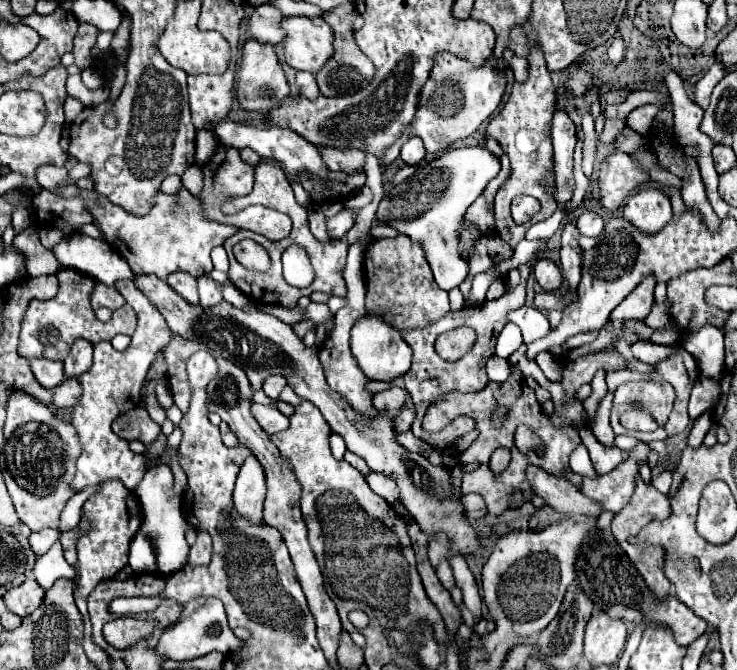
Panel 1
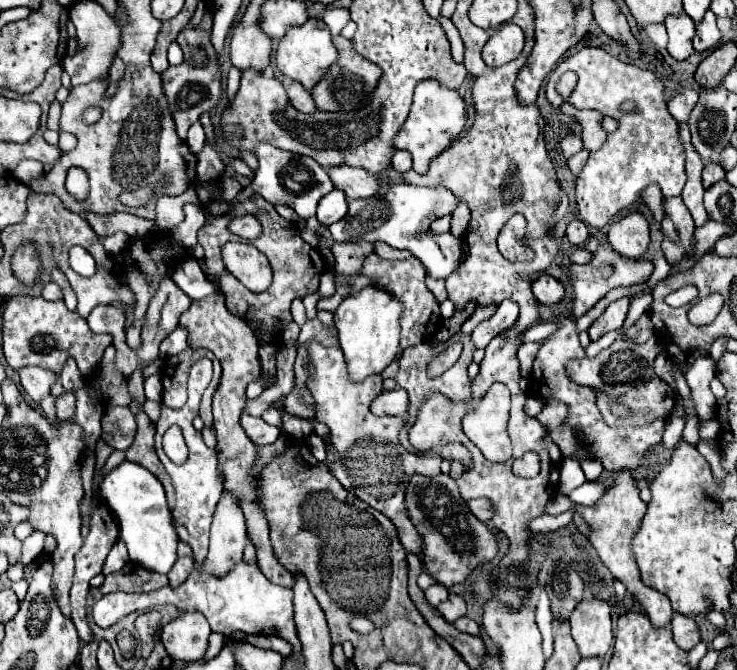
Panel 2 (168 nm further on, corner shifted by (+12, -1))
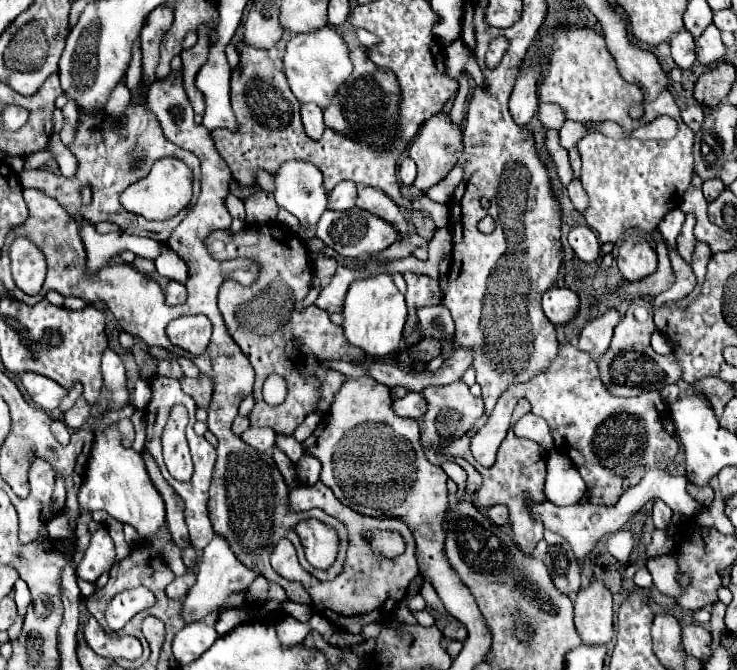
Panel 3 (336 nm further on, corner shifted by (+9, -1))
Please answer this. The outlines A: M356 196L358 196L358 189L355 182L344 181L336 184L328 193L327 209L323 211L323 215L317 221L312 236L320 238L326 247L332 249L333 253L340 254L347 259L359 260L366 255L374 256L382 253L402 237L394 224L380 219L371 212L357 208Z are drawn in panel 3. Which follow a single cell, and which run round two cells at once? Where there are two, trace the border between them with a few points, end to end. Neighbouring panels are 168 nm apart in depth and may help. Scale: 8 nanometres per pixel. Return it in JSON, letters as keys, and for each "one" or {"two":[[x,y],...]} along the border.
{"A":{"two":[[355,207],[343,210],[327,209]]}}

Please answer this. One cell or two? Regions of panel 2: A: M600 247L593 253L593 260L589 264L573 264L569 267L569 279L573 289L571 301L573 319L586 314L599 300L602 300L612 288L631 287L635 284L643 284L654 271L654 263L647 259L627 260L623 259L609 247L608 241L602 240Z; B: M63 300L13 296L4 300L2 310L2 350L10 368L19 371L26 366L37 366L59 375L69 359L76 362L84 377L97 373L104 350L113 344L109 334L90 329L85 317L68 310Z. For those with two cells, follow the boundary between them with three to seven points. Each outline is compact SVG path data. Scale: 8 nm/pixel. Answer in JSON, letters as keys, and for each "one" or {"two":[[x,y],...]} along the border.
{"A":"one","B":"one"}

